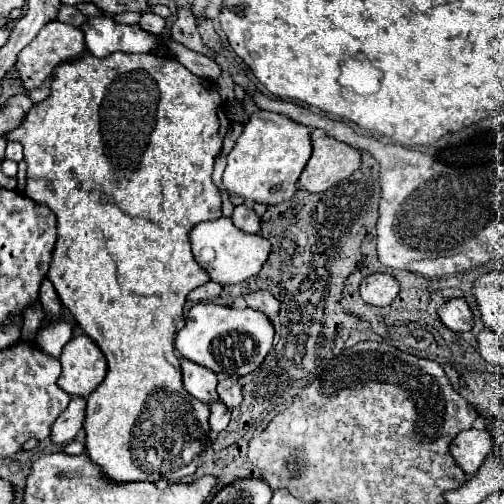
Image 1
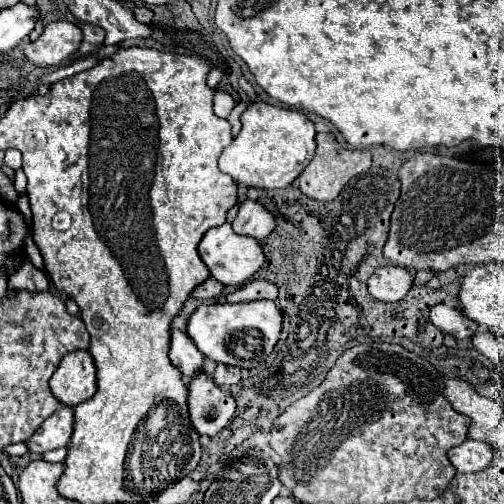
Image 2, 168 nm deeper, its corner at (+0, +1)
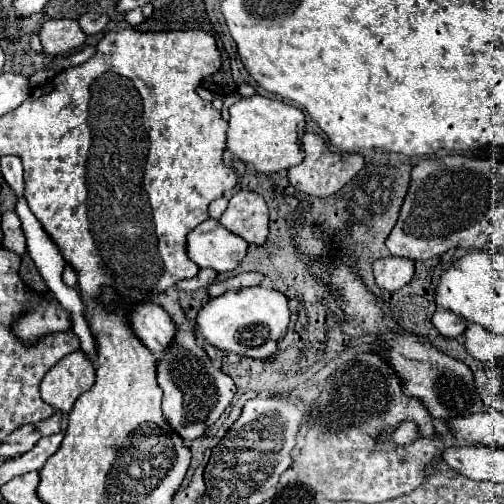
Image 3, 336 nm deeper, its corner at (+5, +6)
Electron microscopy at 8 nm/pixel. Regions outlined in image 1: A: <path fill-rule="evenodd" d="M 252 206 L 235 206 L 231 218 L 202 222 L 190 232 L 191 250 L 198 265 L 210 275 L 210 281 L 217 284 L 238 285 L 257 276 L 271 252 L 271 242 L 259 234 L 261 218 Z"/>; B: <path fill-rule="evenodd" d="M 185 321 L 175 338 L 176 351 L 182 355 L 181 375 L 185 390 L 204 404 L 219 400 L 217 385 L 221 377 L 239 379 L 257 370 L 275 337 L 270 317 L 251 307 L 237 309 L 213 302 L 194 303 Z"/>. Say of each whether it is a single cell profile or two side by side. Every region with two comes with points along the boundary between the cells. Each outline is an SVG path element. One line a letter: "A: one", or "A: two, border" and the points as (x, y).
A: two, border (231, 218), (231, 221), (240, 229), (249, 233), (258, 233)
B: two, border (182, 356), (211, 368), (220, 377)

